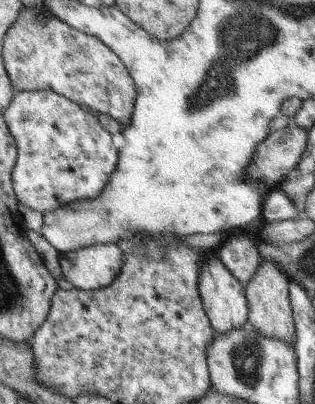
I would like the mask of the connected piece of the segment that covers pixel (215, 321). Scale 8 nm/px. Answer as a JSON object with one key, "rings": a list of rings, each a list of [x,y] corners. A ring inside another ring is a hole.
{"rings":[[[210,252],[213,256],[208,256],[202,260],[200,268],[200,298],[203,299],[204,310],[207,311],[208,318],[211,319],[212,327],[216,333],[230,334],[232,330],[240,330],[246,322],[250,320],[248,314],[248,300],[246,300],[245,288],[240,284],[239,279],[228,270],[227,266],[218,257],[217,252]]]}

